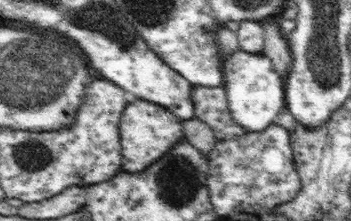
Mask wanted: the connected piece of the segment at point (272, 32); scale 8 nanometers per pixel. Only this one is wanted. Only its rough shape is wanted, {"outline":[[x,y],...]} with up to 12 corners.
{"outline":[[276,17],[261,26],[263,53],[285,80],[292,64],[289,41]]}

